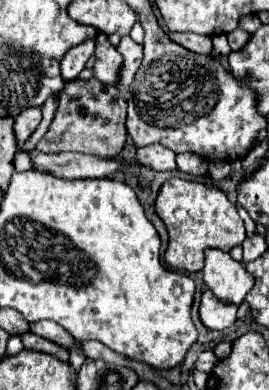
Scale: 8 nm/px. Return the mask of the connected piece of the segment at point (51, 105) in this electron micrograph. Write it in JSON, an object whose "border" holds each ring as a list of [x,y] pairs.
{"border":[[[51,96],[45,101],[45,103],[42,106],[42,121],[37,127],[37,130],[35,130],[35,132],[29,137],[29,142],[27,142],[25,146],[19,146],[21,150],[29,150],[29,152],[33,152],[33,150],[35,150],[35,145],[47,132],[54,118],[57,107],[57,96]]]}

